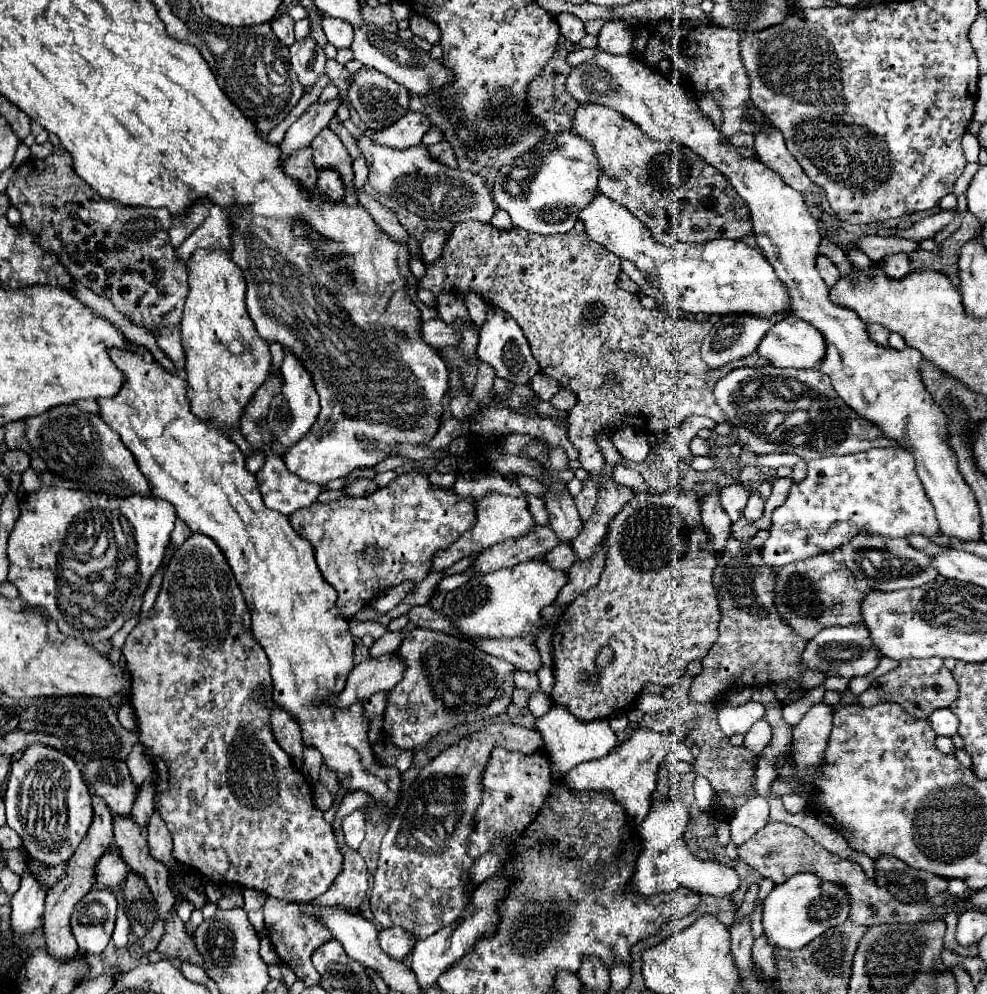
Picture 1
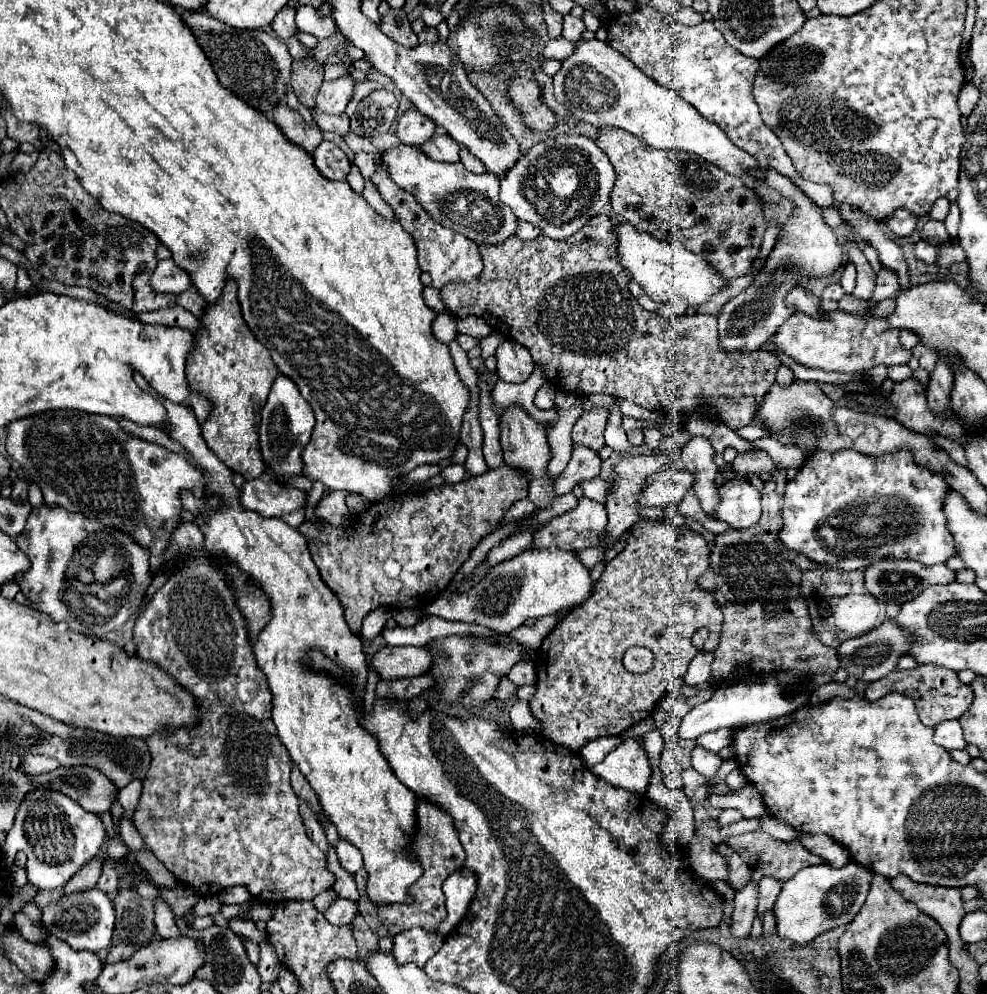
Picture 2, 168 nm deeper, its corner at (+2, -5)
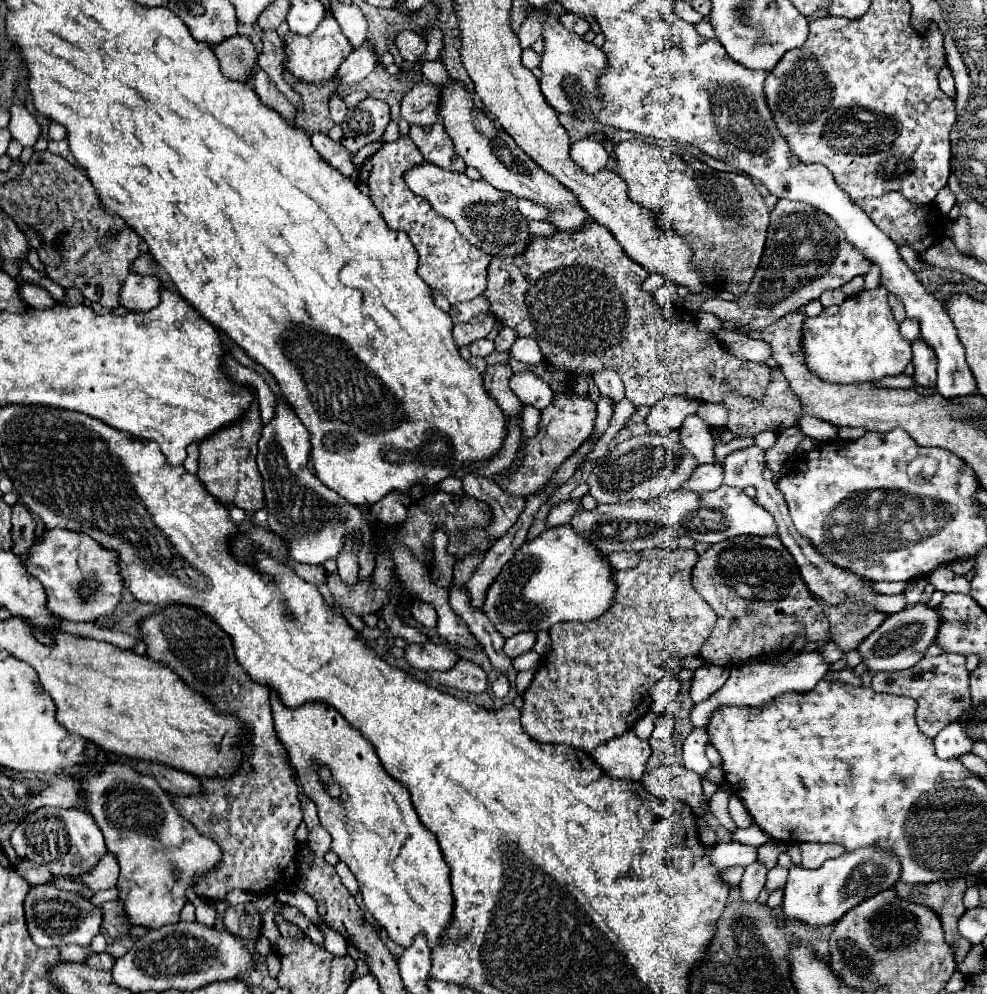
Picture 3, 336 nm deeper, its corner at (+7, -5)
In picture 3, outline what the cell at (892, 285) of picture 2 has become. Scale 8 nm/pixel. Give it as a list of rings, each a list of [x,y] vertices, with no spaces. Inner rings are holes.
[[[876,287],[872,291],[860,291],[836,307],[824,309],[818,317],[806,317],[804,359],[808,359],[808,367],[812,367],[816,375],[828,379],[830,383],[862,383],[904,373],[906,365],[912,361],[912,351],[910,341],[906,341],[898,333],[898,321],[894,319],[888,305],[888,291],[884,287]]]

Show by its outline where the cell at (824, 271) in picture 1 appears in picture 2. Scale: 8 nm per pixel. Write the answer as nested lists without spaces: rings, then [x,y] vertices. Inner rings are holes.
[[[833,283],[833,285],[827,285],[825,291],[821,293],[821,299],[833,299],[833,301],[839,301],[841,297],[845,295],[843,287],[839,283]]]

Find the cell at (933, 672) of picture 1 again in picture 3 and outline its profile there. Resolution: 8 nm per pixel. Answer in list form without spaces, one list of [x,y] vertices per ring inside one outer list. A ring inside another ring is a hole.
[[[944,653],[940,657],[924,657],[916,667],[906,671],[882,671],[872,679],[872,689],[878,693],[912,697],[918,703],[916,721],[924,735],[936,737],[946,725],[958,721],[970,707],[970,679],[966,671],[966,657],[956,653]]]

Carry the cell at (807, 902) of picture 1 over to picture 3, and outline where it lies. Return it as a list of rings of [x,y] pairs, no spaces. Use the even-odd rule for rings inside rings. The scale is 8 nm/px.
[[[862,847],[852,853],[828,859],[820,869],[790,867],[790,877],[784,887],[784,915],[802,921],[806,927],[834,925],[846,911],[862,903],[866,897],[884,889],[892,889],[900,881],[900,861],[876,847]]]

